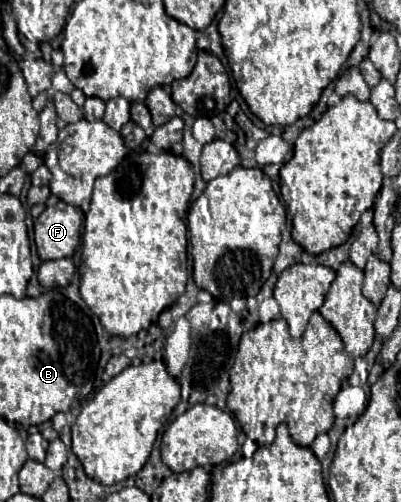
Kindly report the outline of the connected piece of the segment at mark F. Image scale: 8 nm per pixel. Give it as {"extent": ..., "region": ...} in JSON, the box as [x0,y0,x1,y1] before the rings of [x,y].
{"extent":[34,205,82,259],"region":[[[54,205],[34,221],[34,241],[38,257],[48,259],[66,259],[80,245],[82,229],[82,211],[74,205]]]}

